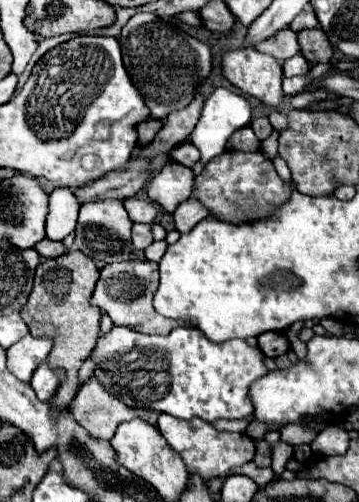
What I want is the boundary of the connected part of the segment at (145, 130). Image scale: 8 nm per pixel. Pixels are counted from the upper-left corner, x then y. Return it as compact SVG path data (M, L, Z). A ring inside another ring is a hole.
M150 118L142 124L138 124L138 142L140 146L146 146L150 142L150 138L154 138L154 134L162 128L162 122L164 120L156 120L156 118Z

